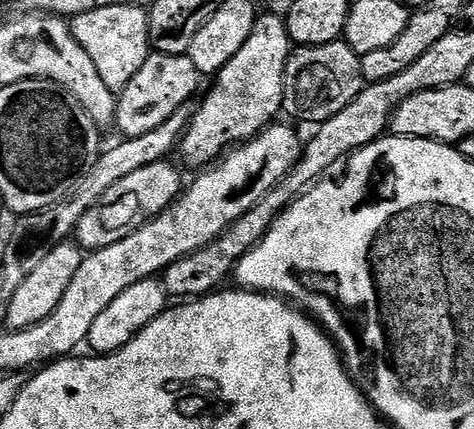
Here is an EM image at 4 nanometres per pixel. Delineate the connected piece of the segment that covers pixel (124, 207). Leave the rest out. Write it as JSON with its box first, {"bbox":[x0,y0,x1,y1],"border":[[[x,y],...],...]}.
{"bbox":[75,159,183,251],"border":[[[166,159],[159,163],[151,163],[151,167],[142,167],[131,175],[126,175],[107,191],[101,199],[85,215],[79,219],[75,230],[75,241],[82,250],[92,251],[111,247],[111,243],[119,243],[119,239],[127,239],[139,227],[156,219],[165,212],[183,192],[181,173]]]}

